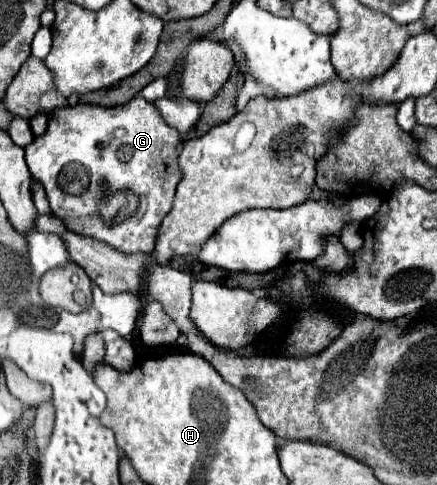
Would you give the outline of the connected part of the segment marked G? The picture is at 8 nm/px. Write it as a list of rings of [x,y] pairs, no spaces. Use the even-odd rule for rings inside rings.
[[[135,96],[127,104],[121,106],[95,106],[95,104],[77,104],[75,108],[63,106],[51,112],[45,134],[37,136],[27,148],[25,148],[25,160],[29,166],[29,172],[35,182],[43,184],[47,198],[51,202],[51,212],[63,220],[67,228],[73,232],[79,232],[81,236],[101,240],[125,254],[131,252],[153,252],[155,240],[157,240],[157,228],[161,220],[171,212],[173,198],[175,198],[175,186],[181,178],[179,172],[179,152],[181,152],[181,138],[175,128],[165,124],[155,104],[147,102],[141,96]],[[65,188],[83,188],[81,192],[67,192]],[[135,188],[139,196],[139,210],[131,214],[129,218],[123,218],[123,222],[107,222],[101,212],[99,204],[103,196],[111,196],[119,190]]]

